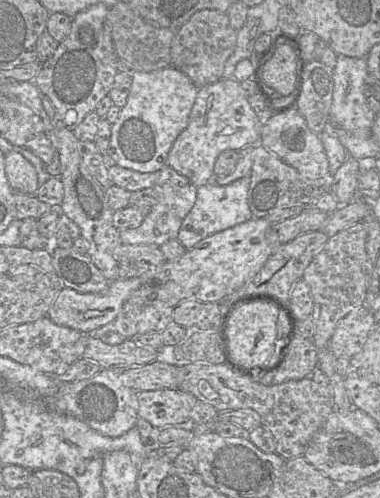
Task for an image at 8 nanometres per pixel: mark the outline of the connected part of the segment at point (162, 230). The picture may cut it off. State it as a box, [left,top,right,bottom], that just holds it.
[119,166,197,247]

